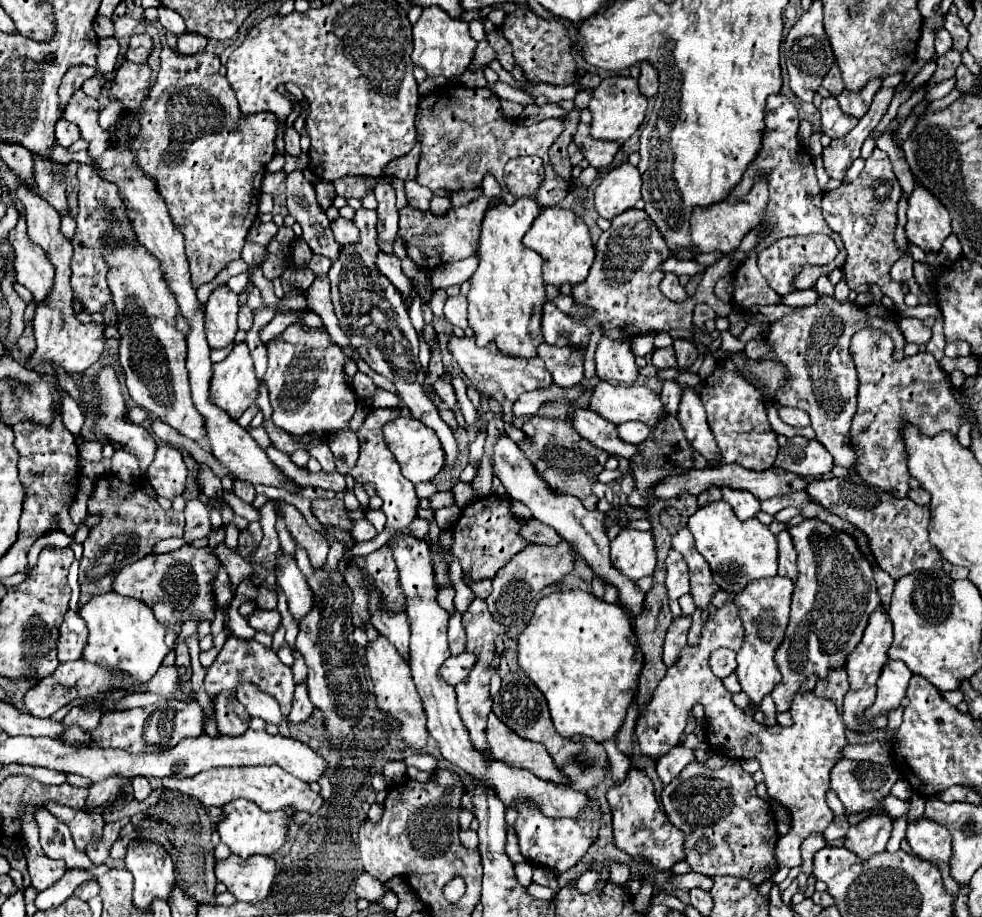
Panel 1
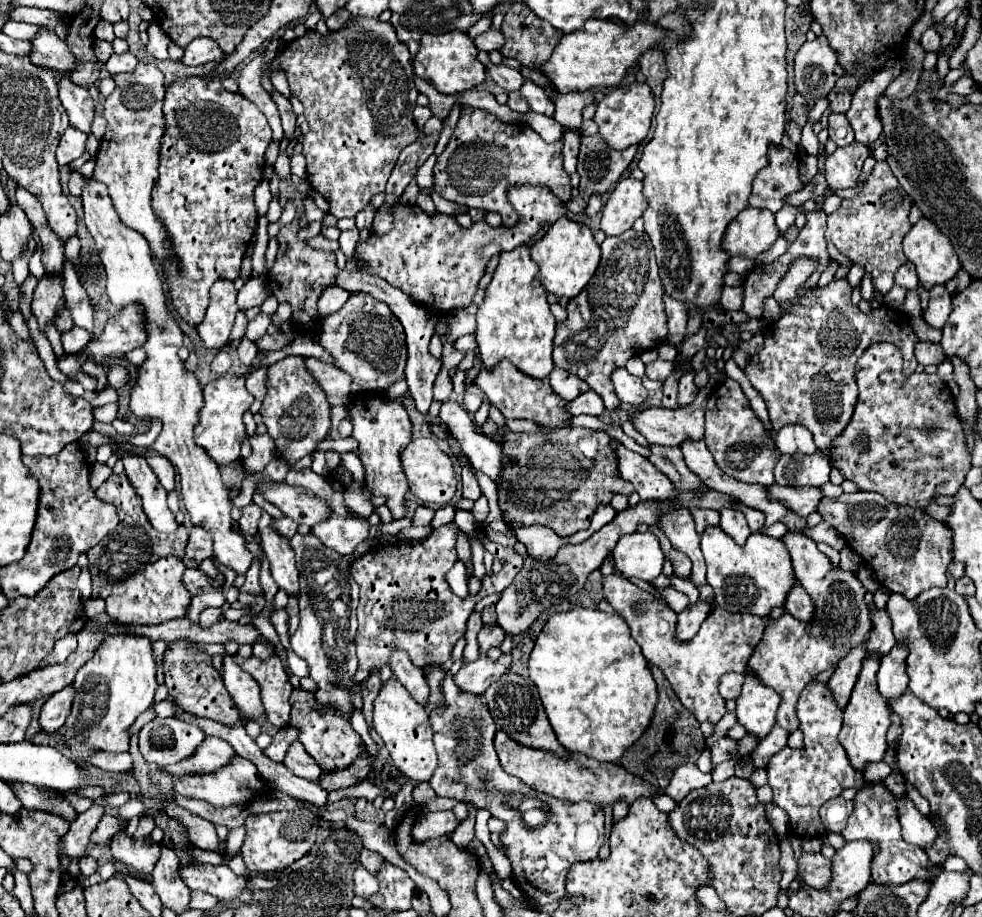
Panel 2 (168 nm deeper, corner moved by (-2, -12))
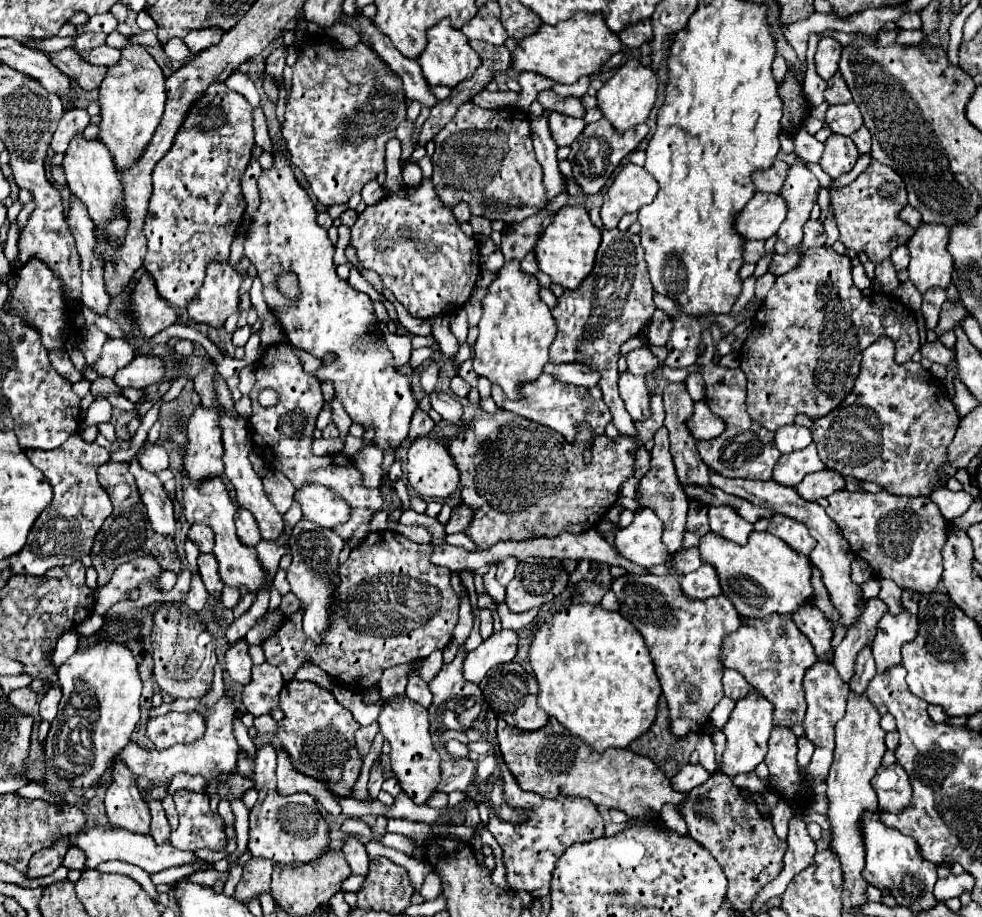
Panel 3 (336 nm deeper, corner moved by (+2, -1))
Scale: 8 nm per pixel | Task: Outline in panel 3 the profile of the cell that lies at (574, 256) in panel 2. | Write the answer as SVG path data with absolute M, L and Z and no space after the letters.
M564 205L558 211L556 219L546 227L544 235L538 239L536 257L540 269L552 279L552 283L558 283L564 289L574 291L590 275L598 247L600 247L600 229L592 225L588 211L582 205Z

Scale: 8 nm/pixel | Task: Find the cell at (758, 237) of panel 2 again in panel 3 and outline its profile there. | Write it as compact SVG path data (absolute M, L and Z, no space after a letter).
M754 193L736 219L736 231L744 239L768 239L772 237L788 213L788 205L782 195Z

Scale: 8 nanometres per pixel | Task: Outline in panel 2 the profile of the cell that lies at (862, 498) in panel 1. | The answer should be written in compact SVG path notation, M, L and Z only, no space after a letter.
M874 492L822 498L816 512L824 522L832 524L832 528L844 536L846 544L874 568L878 582L890 592L898 592L912 600L926 588L946 586L946 568L952 562L950 532L946 532L946 524L940 520L922 516L918 508L890 504Z

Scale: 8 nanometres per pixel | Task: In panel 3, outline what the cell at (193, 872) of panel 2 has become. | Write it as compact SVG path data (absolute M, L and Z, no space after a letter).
M94 827L88 831L82 831L76 839L74 845L78 849L84 851L86 855L86 867L84 869L96 869L100 863L104 861L124 861L124 863L132 863L140 869L144 869L146 873L160 873L168 867L176 867L176 865L186 865L188 861L196 861L192 851L180 851L174 849L172 845L164 843L164 845L156 845L154 839L150 835L140 835L140 833L130 833L124 829L108 829L108 827Z

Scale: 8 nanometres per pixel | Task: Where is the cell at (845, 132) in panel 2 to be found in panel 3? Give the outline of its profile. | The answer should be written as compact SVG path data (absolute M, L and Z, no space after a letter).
M846 103L846 105L830 107L828 113L826 113L826 123L830 125L832 133L846 135L846 137L856 133L864 125L862 113L860 113L856 103Z

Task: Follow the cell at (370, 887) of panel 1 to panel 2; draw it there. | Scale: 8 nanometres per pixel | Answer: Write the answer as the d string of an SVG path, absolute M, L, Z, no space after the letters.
M362 866L354 872L354 894L360 898L370 898L372 894L378 894L376 876L366 872Z

